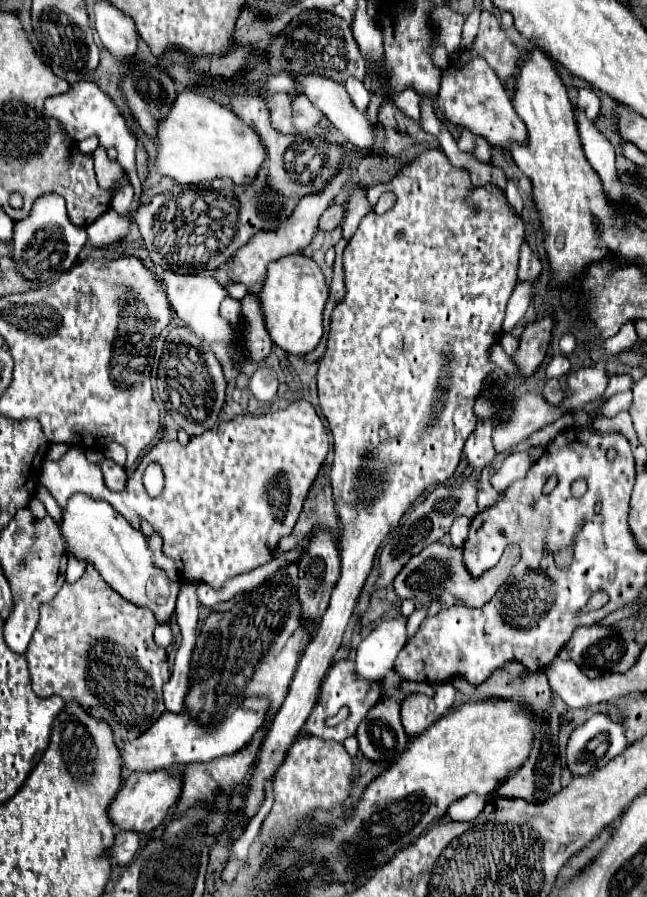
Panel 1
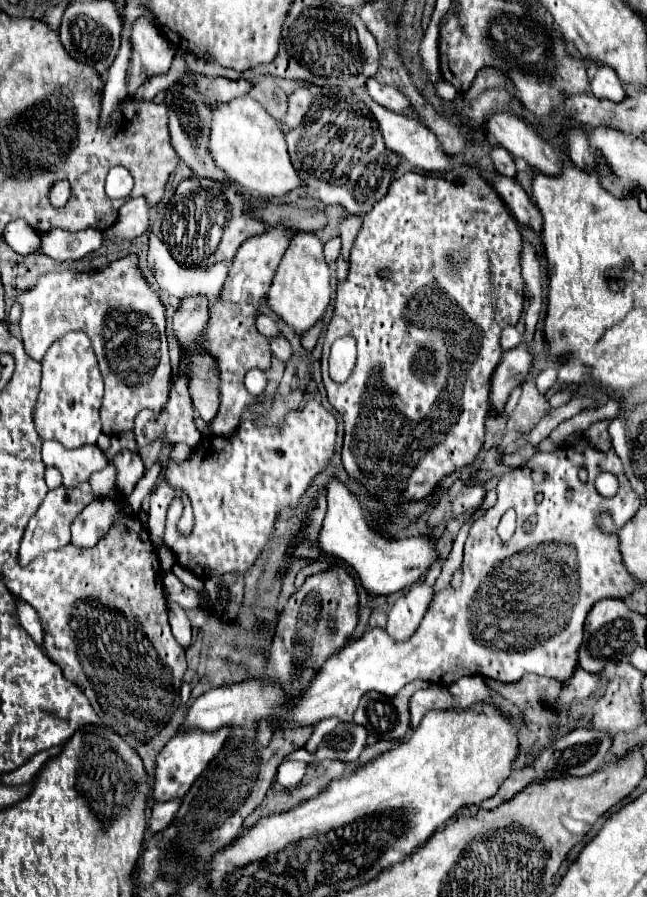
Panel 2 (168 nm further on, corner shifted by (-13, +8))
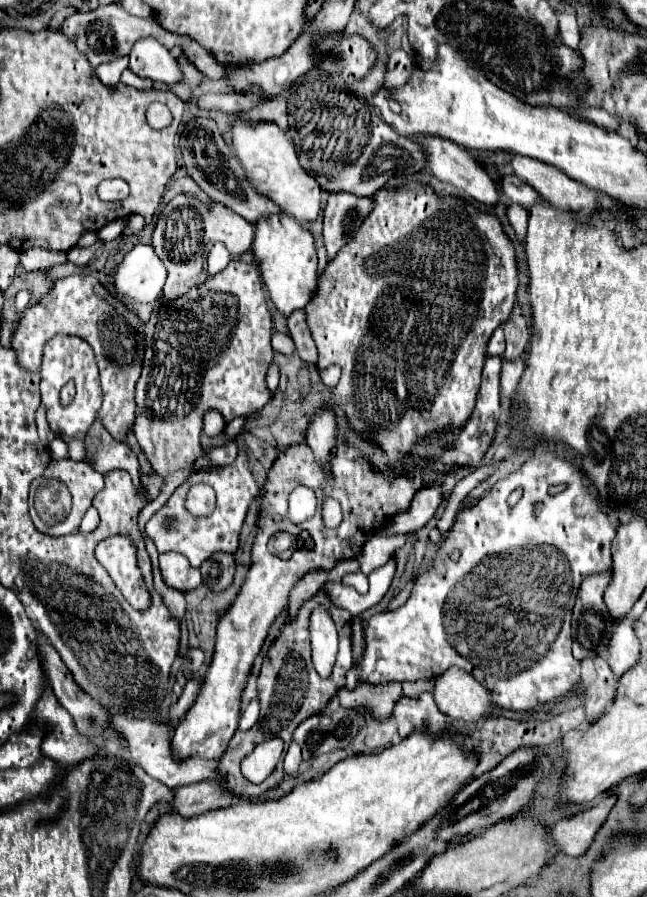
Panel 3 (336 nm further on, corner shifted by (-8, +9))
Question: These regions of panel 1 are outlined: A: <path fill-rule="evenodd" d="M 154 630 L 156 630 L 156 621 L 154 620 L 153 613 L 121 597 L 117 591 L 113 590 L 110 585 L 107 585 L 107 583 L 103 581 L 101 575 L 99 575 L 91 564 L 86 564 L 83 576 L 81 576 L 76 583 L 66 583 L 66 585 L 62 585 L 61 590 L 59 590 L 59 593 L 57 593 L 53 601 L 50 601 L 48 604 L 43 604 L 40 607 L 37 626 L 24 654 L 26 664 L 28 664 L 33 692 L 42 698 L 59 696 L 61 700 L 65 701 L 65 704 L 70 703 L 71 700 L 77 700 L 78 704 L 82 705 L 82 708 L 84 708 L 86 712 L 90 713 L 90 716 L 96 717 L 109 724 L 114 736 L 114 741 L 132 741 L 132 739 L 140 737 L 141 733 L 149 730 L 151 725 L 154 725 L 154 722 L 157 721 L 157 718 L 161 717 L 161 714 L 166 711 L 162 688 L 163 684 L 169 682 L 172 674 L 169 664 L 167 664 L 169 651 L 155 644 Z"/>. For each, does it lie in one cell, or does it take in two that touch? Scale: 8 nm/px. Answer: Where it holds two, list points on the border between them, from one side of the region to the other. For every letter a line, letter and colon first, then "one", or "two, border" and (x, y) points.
A: one

